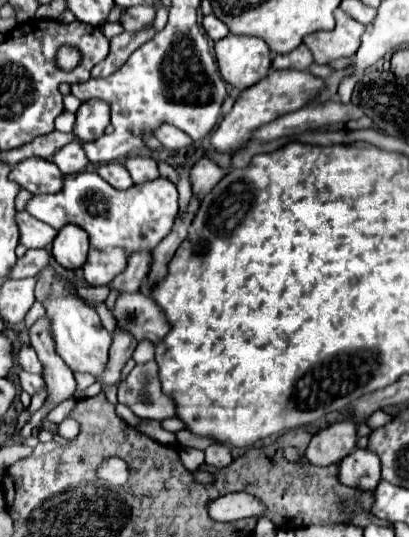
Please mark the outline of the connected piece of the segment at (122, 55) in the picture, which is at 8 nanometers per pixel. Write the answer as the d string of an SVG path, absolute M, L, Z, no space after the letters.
M149 28L149 30L141 30L137 34L129 34L129 32L123 32L119 36L113 36L111 38L111 52L107 56L105 62L99 62L93 70L91 70L91 78L105 78L109 74L113 74L117 68L121 68L125 64L125 60L139 48L143 46L145 42L149 42L153 38L155 30Z

